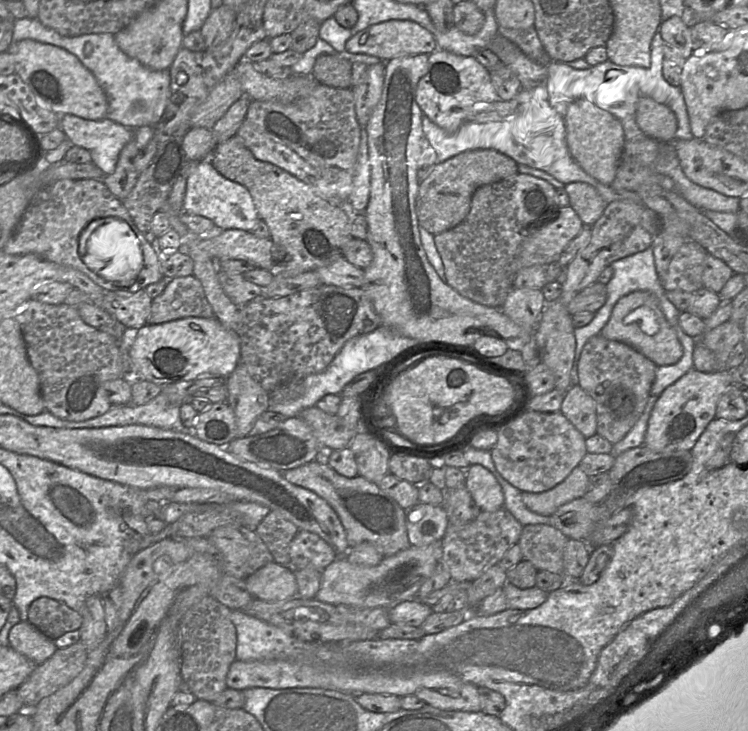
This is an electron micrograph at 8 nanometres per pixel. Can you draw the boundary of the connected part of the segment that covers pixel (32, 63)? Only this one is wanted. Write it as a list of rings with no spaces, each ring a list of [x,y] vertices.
[[[32,39],[14,42],[8,49],[15,58],[16,74],[29,86],[41,104],[58,115],[74,115],[86,120],[107,116],[108,101],[94,74],[69,51]]]

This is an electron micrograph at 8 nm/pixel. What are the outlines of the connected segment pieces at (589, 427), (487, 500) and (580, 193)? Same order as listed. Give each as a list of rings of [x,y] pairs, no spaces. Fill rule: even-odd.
[[[578,384],[565,392],[560,412],[585,438],[597,434],[596,403]]]
[[[479,464],[466,470],[464,486],[482,512],[494,512],[504,508],[504,493],[495,476]]]
[[[573,181],[564,183],[564,188],[570,205],[578,213],[584,225],[594,224],[607,204],[596,187],[587,182]]]

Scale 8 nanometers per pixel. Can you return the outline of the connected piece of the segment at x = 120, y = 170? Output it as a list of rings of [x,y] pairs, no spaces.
[[[134,140],[122,150],[115,172],[104,177],[104,184],[116,198],[124,204],[125,199],[132,193],[140,173],[136,167],[136,156],[140,153]]]

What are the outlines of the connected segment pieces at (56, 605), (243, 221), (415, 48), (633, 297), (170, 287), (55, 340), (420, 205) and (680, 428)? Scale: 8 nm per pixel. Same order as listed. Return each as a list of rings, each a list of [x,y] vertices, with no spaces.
[[[40,597],[29,606],[27,621],[45,636],[55,640],[67,632],[79,630],[83,615],[62,601]]]
[[[200,162],[188,176],[183,208],[186,214],[205,217],[222,230],[252,231],[259,220],[249,191],[244,186],[222,176],[209,162]]]
[[[388,21],[373,25],[366,31],[355,34],[345,45],[347,55],[369,55],[379,59],[382,64],[393,60],[418,55],[430,55],[439,49],[434,35],[419,24],[410,21]]]
[[[634,291],[621,297],[614,305],[601,335],[634,347],[657,366],[675,364],[683,355],[682,345],[662,313],[658,298],[649,291]]]
[[[193,275],[169,278],[164,291],[152,299],[146,323],[161,324],[187,317],[214,317],[202,284]]]
[[[30,299],[22,305],[15,318],[21,326],[28,359],[37,371],[45,411],[70,421],[82,421],[105,413],[112,405],[107,397],[105,383],[126,378],[130,357],[117,339],[88,325],[80,317],[77,307],[67,304],[46,304]]]
[[[472,147],[446,159],[439,155],[439,162],[419,182],[416,199],[419,225],[434,235],[455,227],[466,217],[473,193],[479,186],[508,178],[517,172],[517,162],[494,148]]]
[[[691,369],[675,383],[668,386],[659,396],[649,418],[644,445],[654,452],[692,450],[707,425],[716,418],[716,407],[720,397],[732,384],[730,370],[701,372]]]

